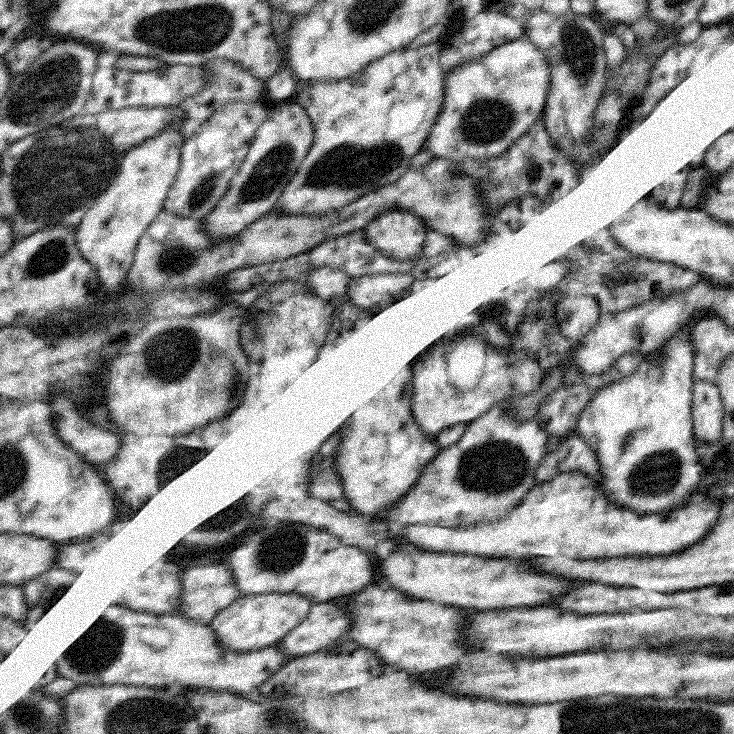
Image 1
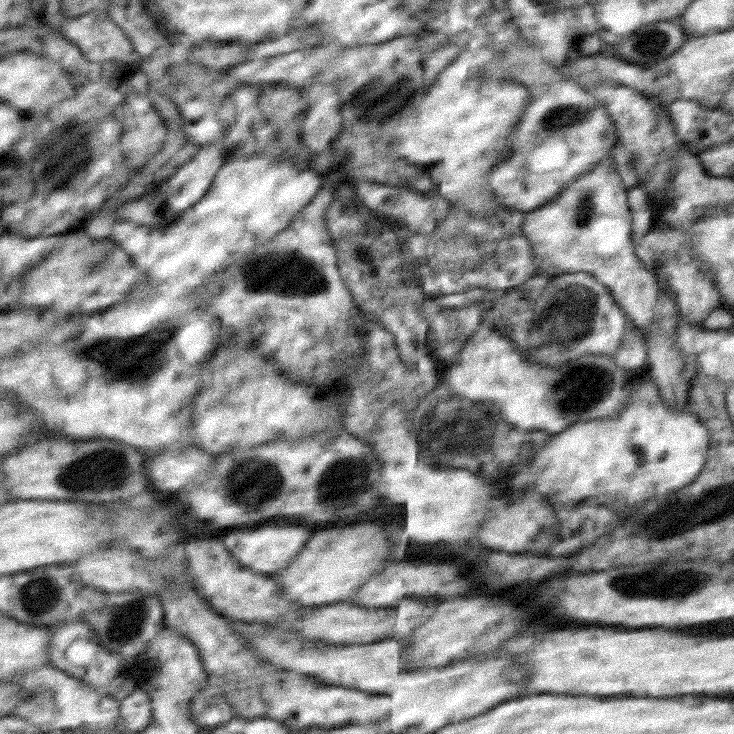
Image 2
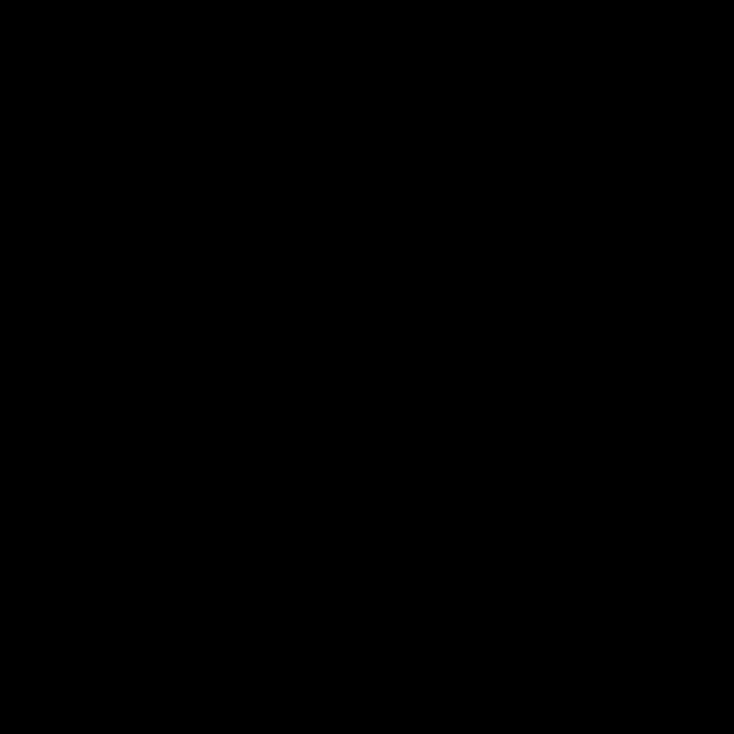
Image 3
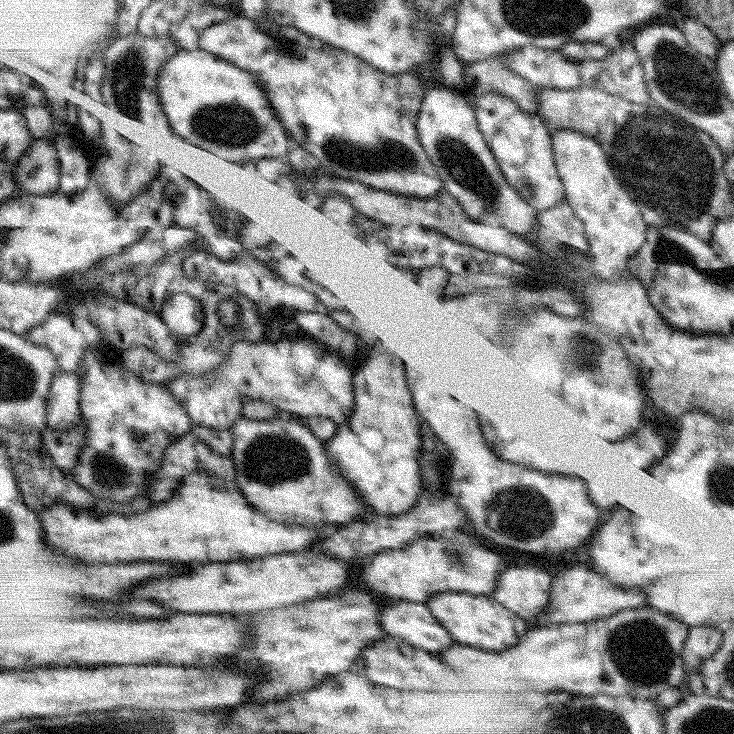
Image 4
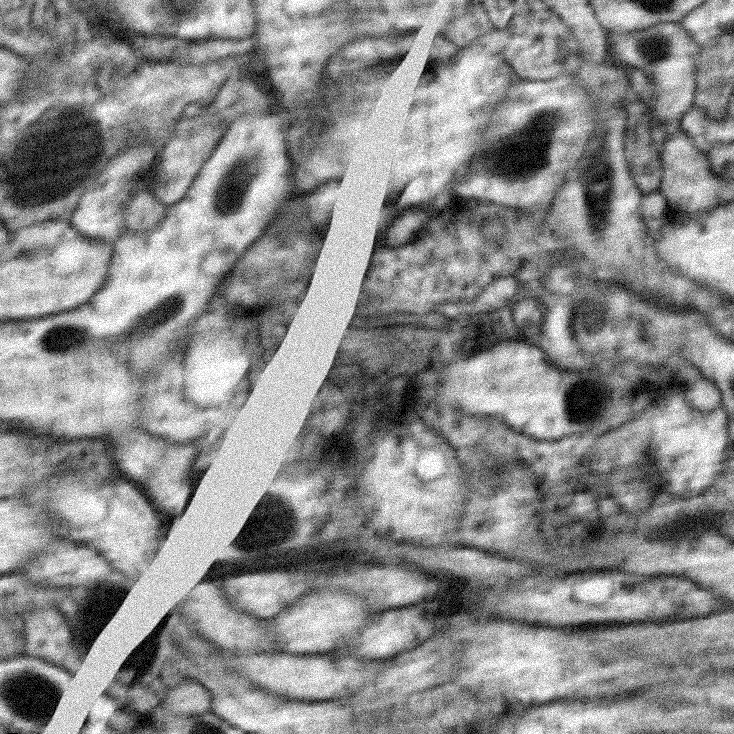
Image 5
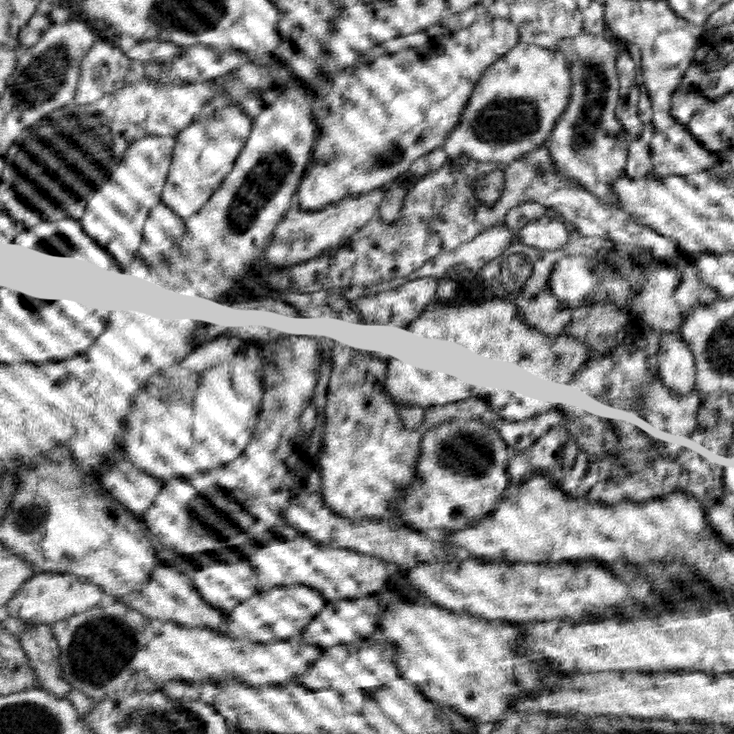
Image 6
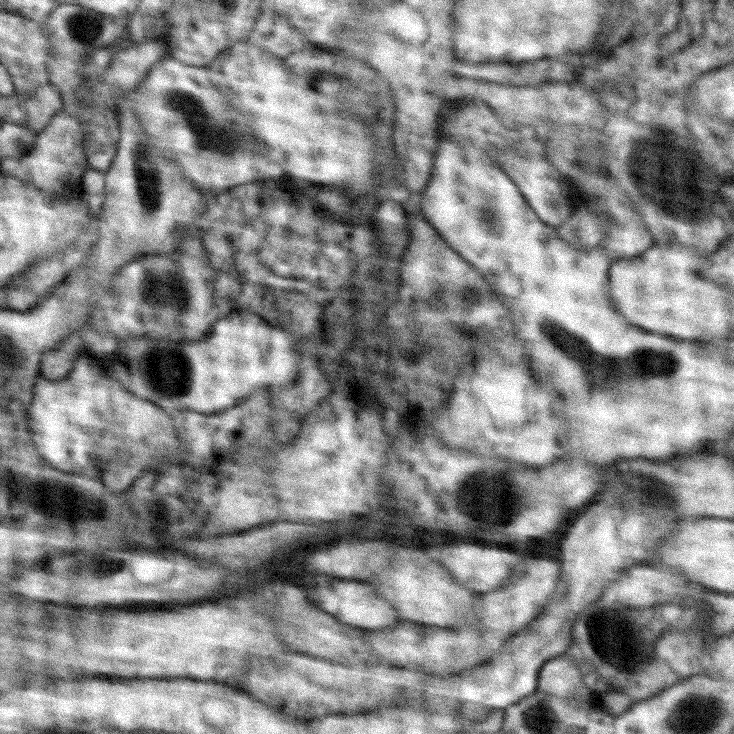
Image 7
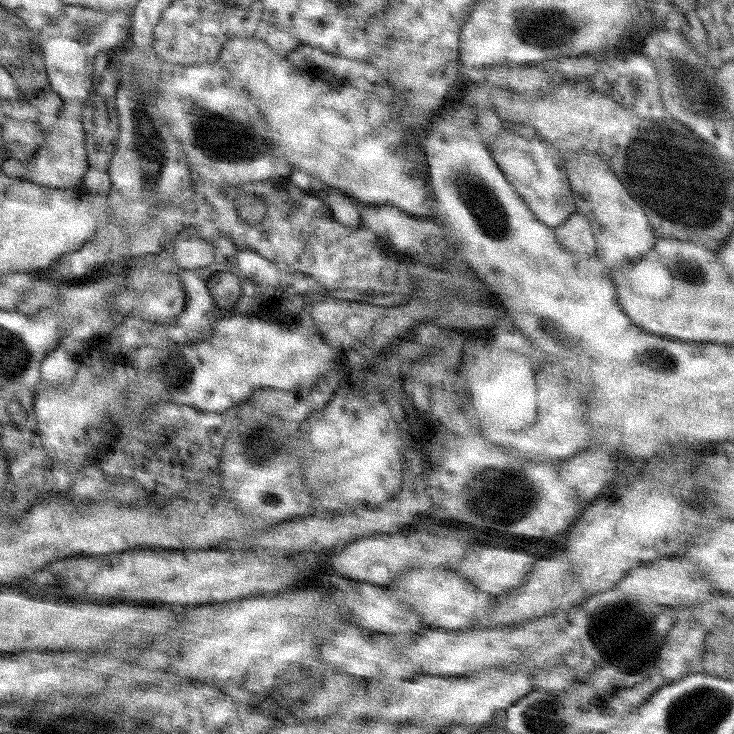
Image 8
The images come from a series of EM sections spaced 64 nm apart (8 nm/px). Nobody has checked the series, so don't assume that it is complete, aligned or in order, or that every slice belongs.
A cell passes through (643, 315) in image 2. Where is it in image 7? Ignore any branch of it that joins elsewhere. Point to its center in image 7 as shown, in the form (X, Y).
(147, 197)

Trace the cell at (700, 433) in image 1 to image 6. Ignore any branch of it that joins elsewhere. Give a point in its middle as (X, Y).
(675, 366)

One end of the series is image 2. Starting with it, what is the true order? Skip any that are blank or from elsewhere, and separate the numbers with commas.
2, 7, 5, 8, 6, 4, 1

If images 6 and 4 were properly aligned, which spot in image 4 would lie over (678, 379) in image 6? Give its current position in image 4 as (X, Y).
(64, 405)

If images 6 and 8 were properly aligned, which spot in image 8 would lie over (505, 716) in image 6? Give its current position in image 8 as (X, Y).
(223, 696)

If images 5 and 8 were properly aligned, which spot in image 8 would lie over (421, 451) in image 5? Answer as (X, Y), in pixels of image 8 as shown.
(333, 425)

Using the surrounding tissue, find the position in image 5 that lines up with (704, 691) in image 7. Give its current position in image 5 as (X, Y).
(24, 673)

